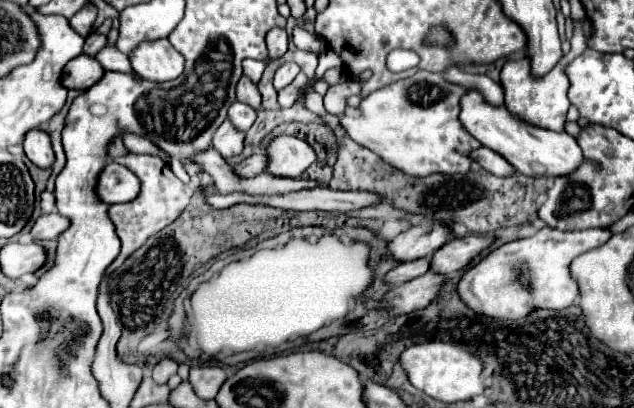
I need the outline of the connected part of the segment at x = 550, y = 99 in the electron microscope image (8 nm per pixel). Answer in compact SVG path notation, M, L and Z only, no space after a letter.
M574 21L574 35L572 35L572 39L570 39L570 43L572 43L570 53L564 55L564 59L562 59L550 73L546 73L546 75L540 77L540 79L536 79L536 77L530 75L528 59L526 59L526 57L506 61L506 65L502 67L502 73L500 73L500 81L502 81L504 93L506 93L506 109L508 109L514 117L520 117L520 121L528 121L530 125L536 125L536 127L542 127L542 129L564 131L566 111L568 111L568 107L570 107L570 101L568 101L568 97L566 97L568 77L564 77L562 67L564 67L566 63L570 63L572 57L578 57L578 55L588 47L582 25L584 25L584 21Z

